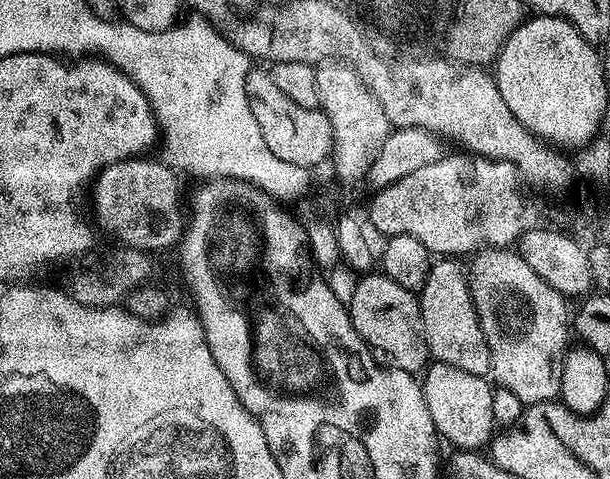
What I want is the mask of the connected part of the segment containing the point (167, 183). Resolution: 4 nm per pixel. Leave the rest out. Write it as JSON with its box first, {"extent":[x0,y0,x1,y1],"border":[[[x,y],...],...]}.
{"extent":[92,157,188,253],"border":[[[135,157],[105,167],[96,177],[92,195],[94,191],[99,228],[102,226],[108,234],[115,235],[127,248],[155,253],[181,244],[188,231],[188,215],[182,212],[183,176],[169,162],[157,163],[150,158]]]}

